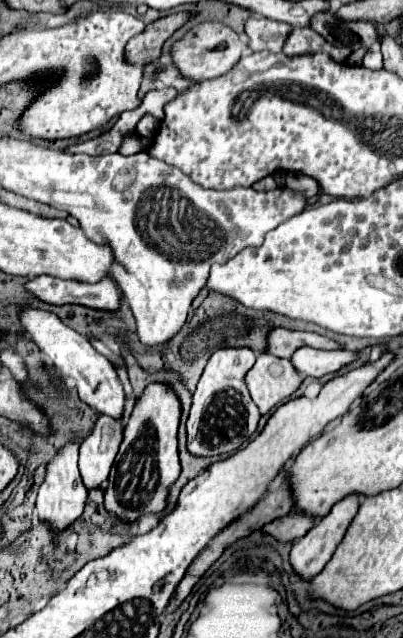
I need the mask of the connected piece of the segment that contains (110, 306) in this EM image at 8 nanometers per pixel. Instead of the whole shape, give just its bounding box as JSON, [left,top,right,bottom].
[25,275,121,313]

